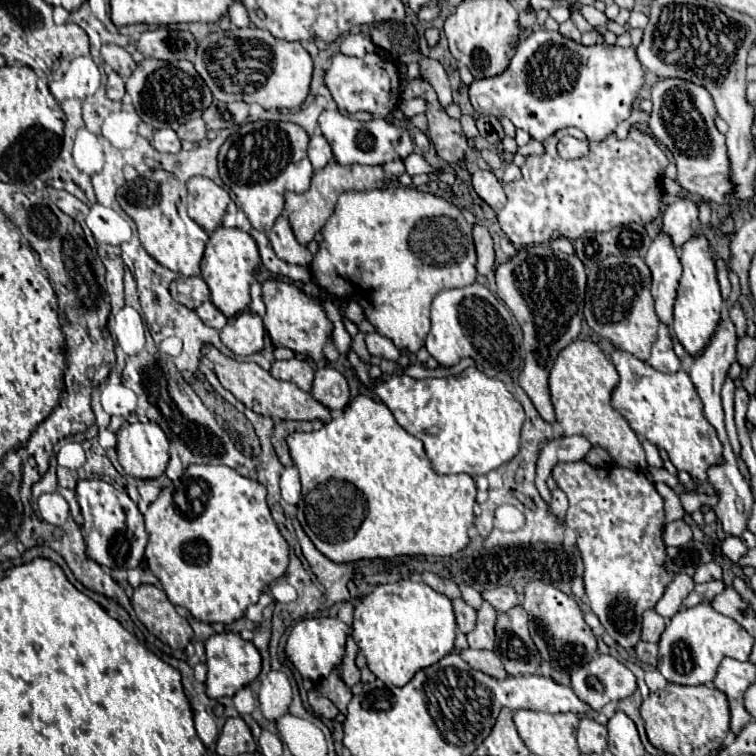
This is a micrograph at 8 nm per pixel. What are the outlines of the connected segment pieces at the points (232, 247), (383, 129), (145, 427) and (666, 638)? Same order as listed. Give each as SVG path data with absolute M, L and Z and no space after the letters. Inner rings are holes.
M219 227L215 233L211 233L205 257L201 261L201 279L207 283L207 287L211 291L213 305L225 317L235 317L249 307L249 303L251 303L249 287L257 275L259 263L261 263L261 257L259 257L257 245L249 233L245 233L241 229L227 229L227 227Z
M323 111L319 115L319 127L321 127L321 133L325 135L325 139L329 139L335 159L341 165L353 165L353 163L385 165L393 159L405 159L407 155L411 155L415 151L413 137L409 135L409 131L383 117L377 117L371 121L357 121L339 111Z
M125 423L117 431L117 457L127 475L157 479L169 461L169 441L157 423Z
M699 603L673 615L659 639L657 669L661 675L677 685L711 685L719 663L725 657L747 661L755 639L731 617L717 613L709 603Z

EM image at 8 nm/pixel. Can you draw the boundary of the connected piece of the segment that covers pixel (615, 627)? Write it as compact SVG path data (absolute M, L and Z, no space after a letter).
M585 461L557 463L553 469L553 479L557 481L557 487L567 493L569 499L565 521L567 527L577 533L577 547L581 551L585 567L583 579L589 605L599 617L605 631L615 639L615 643L625 651L633 651L633 647L641 639L643 611L655 607L665 587L673 579L673 573L665 569L665 545L661 539L661 527L665 523L663 499L643 471L633 471L625 467L623 473L609 473L607 469L591 467Z

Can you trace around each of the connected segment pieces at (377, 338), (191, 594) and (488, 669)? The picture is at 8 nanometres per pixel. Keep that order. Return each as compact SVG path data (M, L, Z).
M367 333L365 335L365 343L367 343L367 349L371 355L375 357L381 357L381 359L389 359L389 361L397 361L399 359L399 349L383 335L379 333Z
M189 465L179 481L175 481L173 485L161 489L157 501L153 501L149 505L149 509L147 509L147 513L145 513L145 529L149 533L149 541L147 541L147 547L145 547L145 565L161 581L161 587L167 593L167 597L169 597L169 601L173 605L185 607L197 621L229 625L229 623L241 619L245 615L245 609L249 605L257 603L263 589L269 587L273 581L277 581L285 573L287 563L289 563L289 545L283 539L283 535L279 533L277 523L273 521L273 517L269 513L265 495L267 495L267 491L265 491L265 487L261 483L247 479L247 477L239 475L237 471L233 471L231 467L225 467L225 465Z
M463 649L461 651L461 659L465 663L469 663L469 667L479 669L495 679L505 679L507 671L501 663L501 659L497 657L495 651L475 651L475 649Z

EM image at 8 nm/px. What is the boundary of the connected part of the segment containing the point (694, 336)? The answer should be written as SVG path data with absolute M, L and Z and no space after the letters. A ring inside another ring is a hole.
M705 237L689 239L681 247L681 265L683 265L683 275L679 281L675 309L673 309L673 333L675 339L683 345L683 349L691 357L697 357L709 345L709 339L713 337L713 331L717 329L723 311L723 299L719 293L719 283L715 279L715 263L711 259Z

